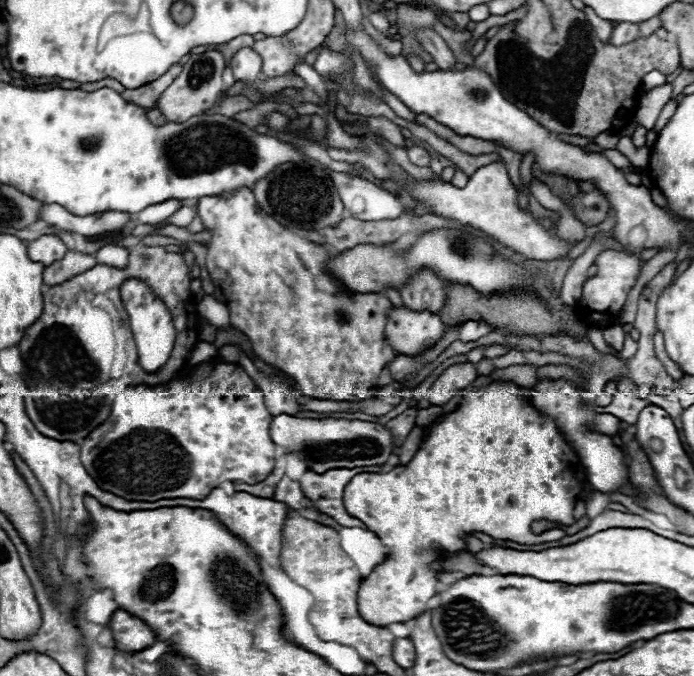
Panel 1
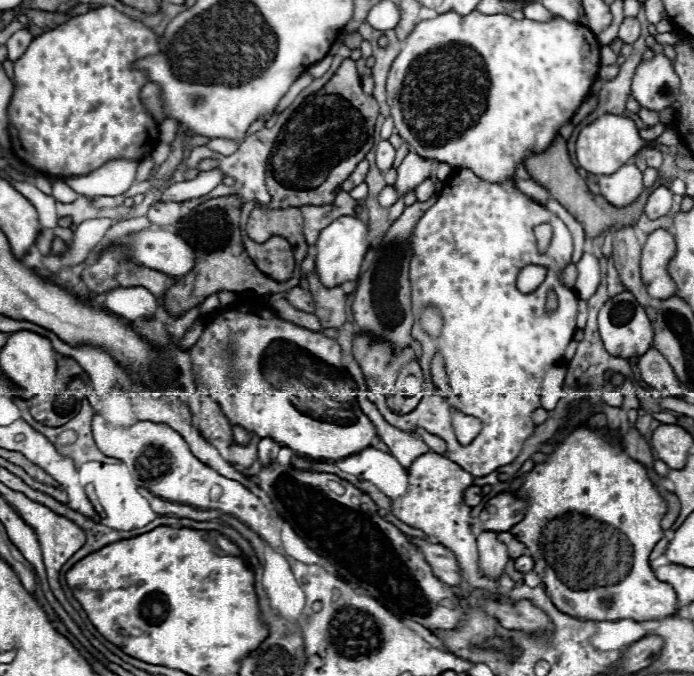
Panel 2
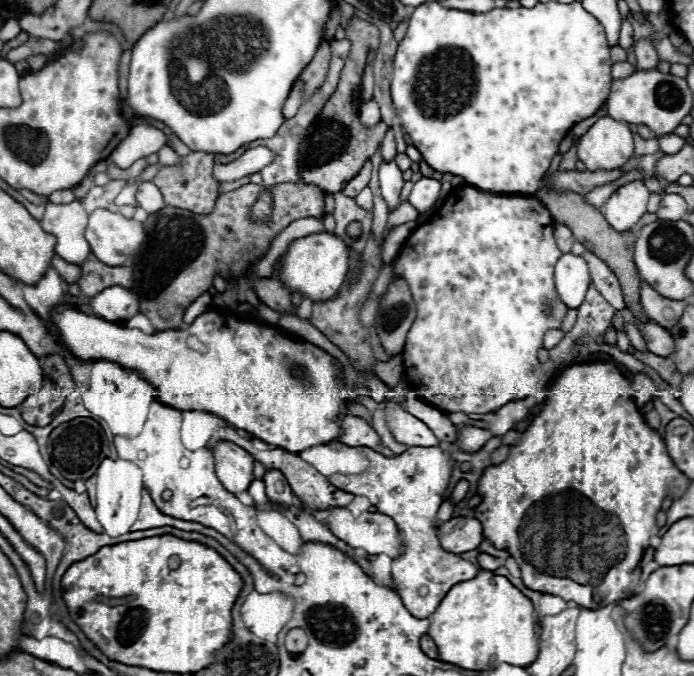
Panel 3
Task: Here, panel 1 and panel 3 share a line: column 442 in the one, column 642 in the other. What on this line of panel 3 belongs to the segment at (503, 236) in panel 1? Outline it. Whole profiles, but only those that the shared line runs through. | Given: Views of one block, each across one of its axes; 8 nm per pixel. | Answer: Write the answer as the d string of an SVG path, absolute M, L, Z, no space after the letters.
M630 182L620 186L600 210L616 232L626 232L646 214L648 196L644 182Z

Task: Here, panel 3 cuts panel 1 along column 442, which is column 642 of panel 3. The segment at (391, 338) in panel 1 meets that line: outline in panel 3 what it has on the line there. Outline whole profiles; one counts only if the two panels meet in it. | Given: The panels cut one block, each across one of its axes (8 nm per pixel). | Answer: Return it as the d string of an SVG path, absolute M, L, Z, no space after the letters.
M638 322L644 338L646 338L646 344L648 344L648 350L652 354L658 354L658 356L672 356L674 354L674 338L670 336L670 332L654 322Z

